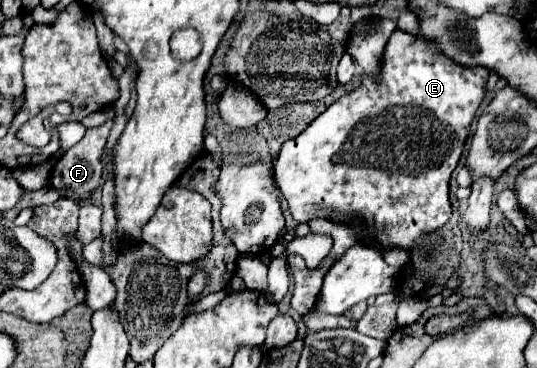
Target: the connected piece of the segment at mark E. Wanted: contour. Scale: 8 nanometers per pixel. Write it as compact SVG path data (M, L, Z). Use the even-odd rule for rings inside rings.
M395 30L385 46L385 52L381 56L381 64L379 64L379 74L377 76L363 76L363 82L359 88L355 88L353 92L345 94L343 98L339 98L337 102L333 102L321 116L317 116L311 126L307 126L307 130L303 134L299 134L297 138L293 138L291 142L285 142L275 164L275 182L279 186L279 190L283 192L291 216L295 222L307 222L313 218L327 218L333 222L345 222L347 218L359 218L363 232L361 232L361 244L367 244L375 250L389 252L391 248L399 248L399 250L415 250L417 246L423 244L423 240L433 234L437 228L441 228L443 224L447 224L447 220L451 218L451 202L449 202L449 180L453 170L459 164L459 158L463 154L463 146L465 140L469 136L469 128L471 122L475 118L475 112L479 108L479 104L485 98L485 90L487 90L487 80L489 80L489 70L485 66L463 66L457 64L455 60L447 58L445 54L441 54L435 44L431 40L425 40L421 36L413 36L409 32L403 30Z

